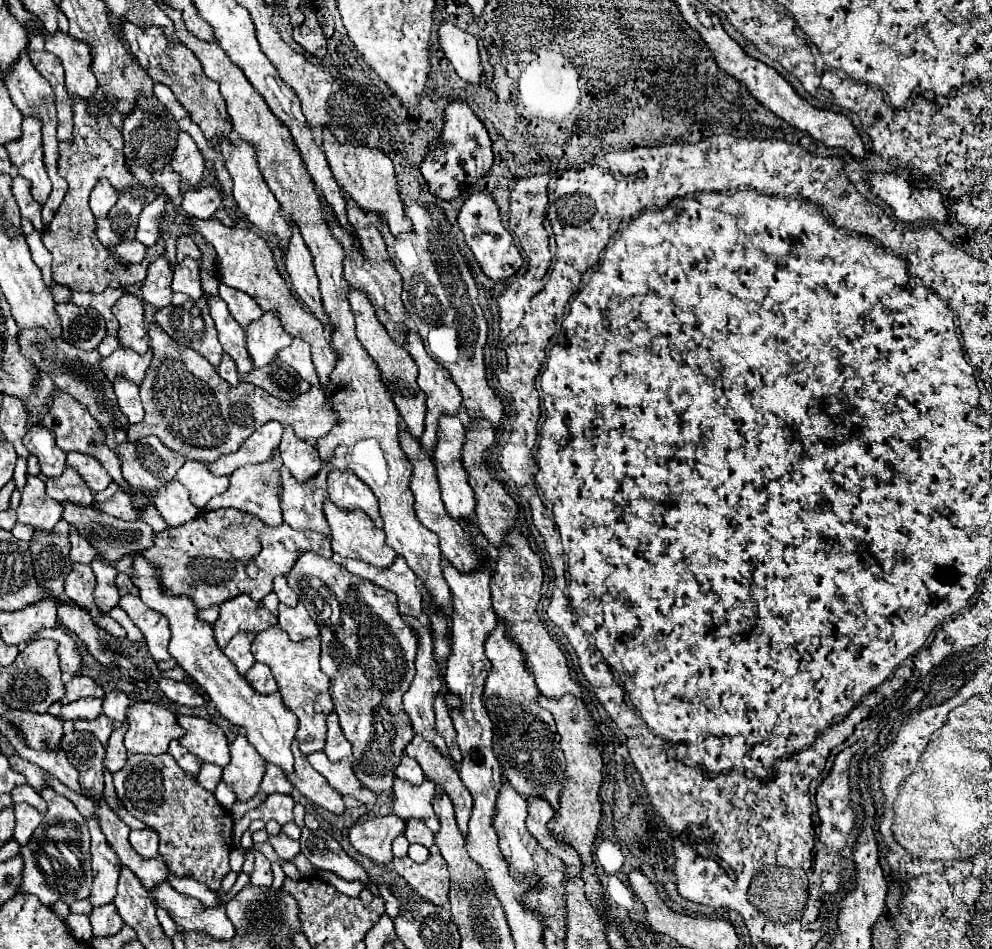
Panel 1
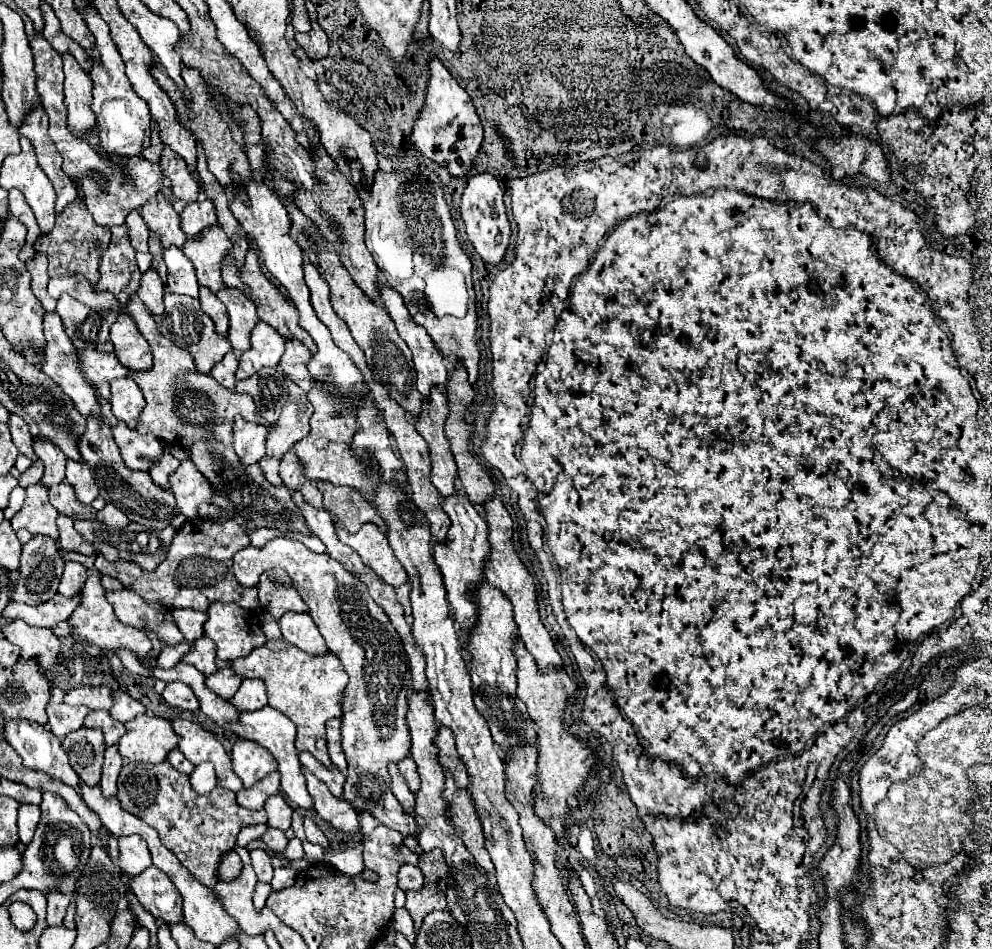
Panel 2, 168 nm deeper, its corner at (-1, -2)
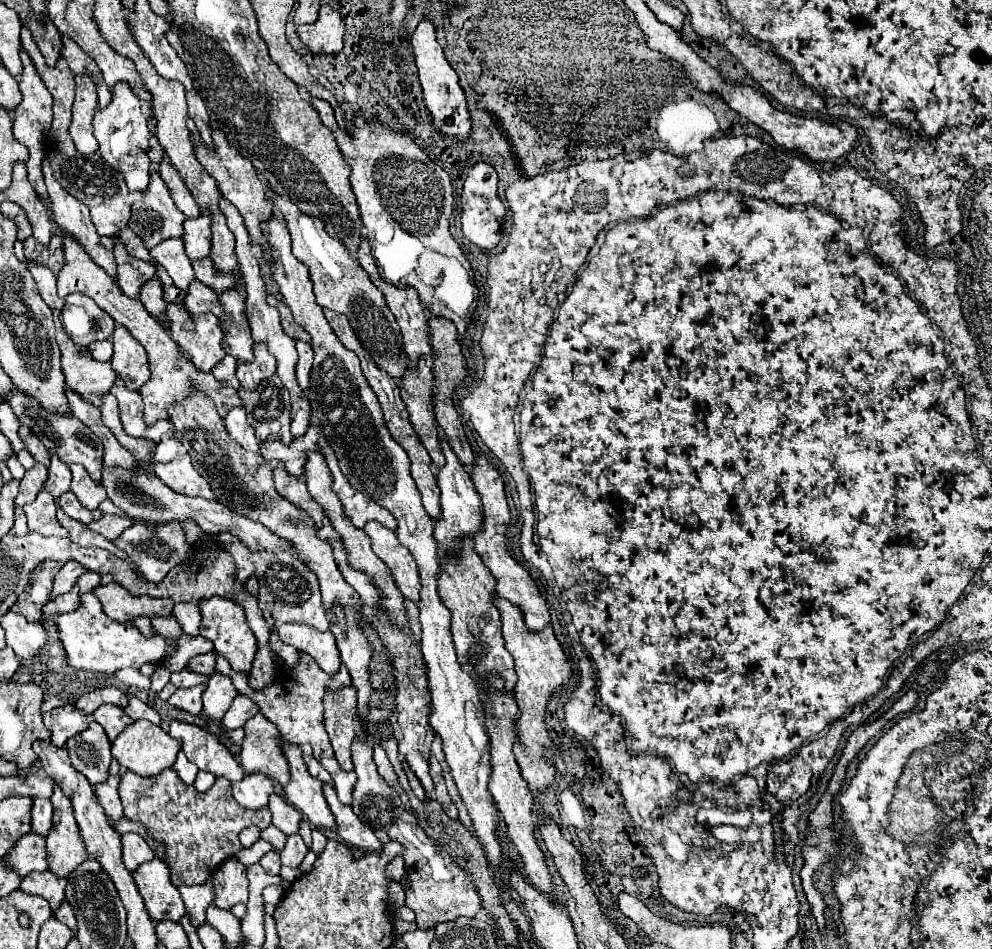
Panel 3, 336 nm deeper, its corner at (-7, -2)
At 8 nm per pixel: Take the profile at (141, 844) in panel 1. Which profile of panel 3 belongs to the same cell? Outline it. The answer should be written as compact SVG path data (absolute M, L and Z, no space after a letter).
M127 833L121 837L123 843L123 863L129 871L135 871L145 861L155 859L155 851L147 845L147 841L137 833Z

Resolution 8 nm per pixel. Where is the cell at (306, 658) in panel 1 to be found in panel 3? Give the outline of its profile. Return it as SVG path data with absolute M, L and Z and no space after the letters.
M301 653L299 661L293 669L281 671L275 677L275 681L271 681L261 691L255 691L253 687L249 687L249 675L233 671L231 665L221 655L217 657L217 671L223 673L223 675L229 675L233 679L233 685L237 687L237 691L243 693L243 695L249 695L261 707L261 713L271 723L277 725L277 729L281 731L281 735L287 741L291 741L291 743L309 743L313 747L313 757L331 773L333 781L335 781L335 791L337 791L337 797L341 799L341 803L351 805L351 791L353 791L357 775L355 775L355 771L349 771L349 773L343 771L339 767L339 763L335 763L333 747L329 743L329 737L327 737L327 731L325 731L325 725L323 725L323 711L325 711L323 709L323 697L325 697L327 691L341 691L343 687L351 685L351 675L349 675L347 667L341 665L341 669L335 675L329 675L315 663L315 659L311 659L311 655Z

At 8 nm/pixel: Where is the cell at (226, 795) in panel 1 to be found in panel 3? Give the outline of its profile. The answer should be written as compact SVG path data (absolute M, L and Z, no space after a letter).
M171 721L169 733L175 739L181 737L187 759L195 763L199 769L211 771L217 777L227 777L233 783L245 777L243 767L235 761L235 757L227 751L227 747L221 745L219 739L209 731L183 721Z

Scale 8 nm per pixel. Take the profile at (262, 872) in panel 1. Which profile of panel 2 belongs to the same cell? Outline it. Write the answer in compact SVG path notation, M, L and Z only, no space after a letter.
M255 849L255 851L251 853L251 861L253 861L253 869L255 869L255 873L257 873L259 881L269 883L269 881L271 881L271 877L273 877L273 865L271 865L271 857L269 857L265 851Z

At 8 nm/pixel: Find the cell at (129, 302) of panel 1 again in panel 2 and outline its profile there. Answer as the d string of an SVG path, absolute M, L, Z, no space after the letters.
M119 315L117 321L111 325L109 339L113 343L113 353L117 359L129 367L129 371L149 371L153 361L151 361L151 351L149 345L145 343L143 335L135 327L135 321L129 315Z

